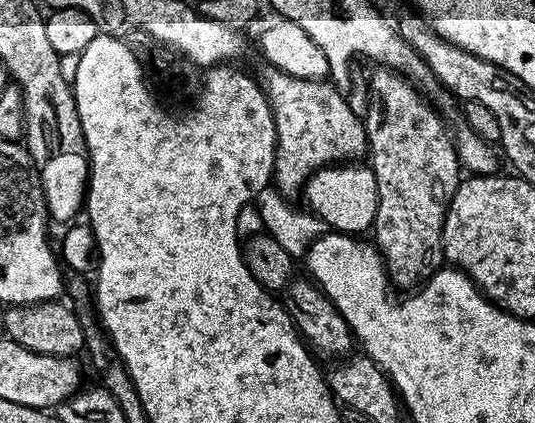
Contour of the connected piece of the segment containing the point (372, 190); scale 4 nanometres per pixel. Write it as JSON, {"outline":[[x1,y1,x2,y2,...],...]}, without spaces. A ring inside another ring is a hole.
{"outline":[[339,163,318,169,305,182,303,198,310,212,316,214,328,228,350,235,368,232,378,210,378,188,370,166,361,163]]}

